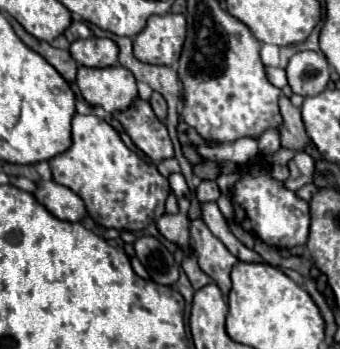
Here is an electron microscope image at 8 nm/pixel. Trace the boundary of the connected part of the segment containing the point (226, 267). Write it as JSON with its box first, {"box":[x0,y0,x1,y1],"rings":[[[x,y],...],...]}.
{"box":[190,219,238,297],"rings":[[[202,219],[190,223],[190,237],[194,241],[198,265],[204,273],[208,273],[214,283],[222,289],[224,297],[228,297],[232,283],[230,283],[230,269],[238,263],[238,259],[224,247],[224,243],[212,235],[212,231],[204,225]]]}

